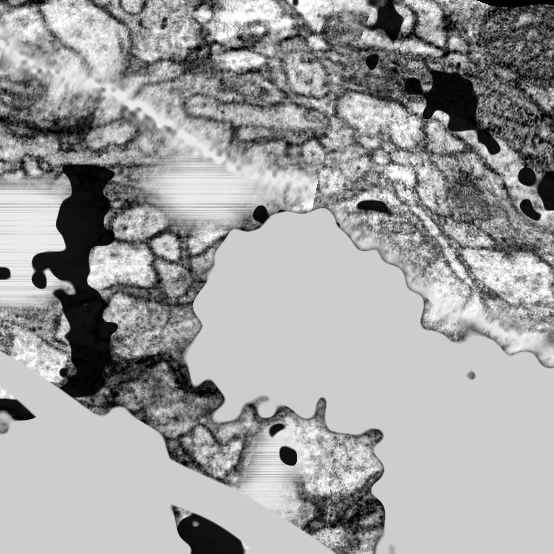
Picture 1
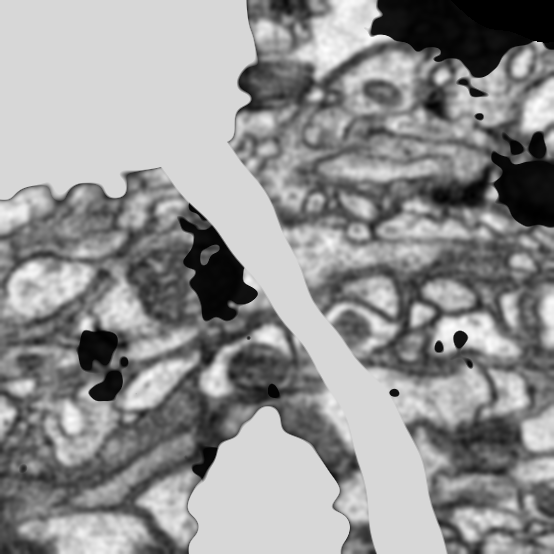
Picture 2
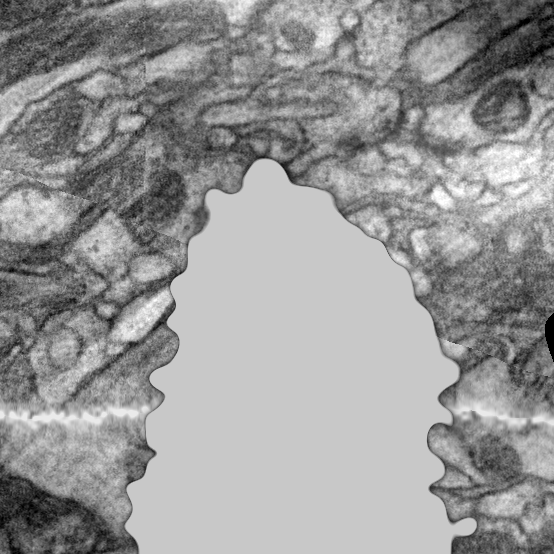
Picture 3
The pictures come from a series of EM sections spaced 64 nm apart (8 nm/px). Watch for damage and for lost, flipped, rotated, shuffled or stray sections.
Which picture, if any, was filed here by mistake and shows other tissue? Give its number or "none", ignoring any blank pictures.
none

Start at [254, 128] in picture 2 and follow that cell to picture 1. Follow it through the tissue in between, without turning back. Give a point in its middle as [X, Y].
[368, 117]

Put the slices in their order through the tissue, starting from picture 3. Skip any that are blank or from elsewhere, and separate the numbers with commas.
3, 1, 2

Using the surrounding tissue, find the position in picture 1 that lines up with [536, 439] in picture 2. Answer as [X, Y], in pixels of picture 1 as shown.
[51, 371]

